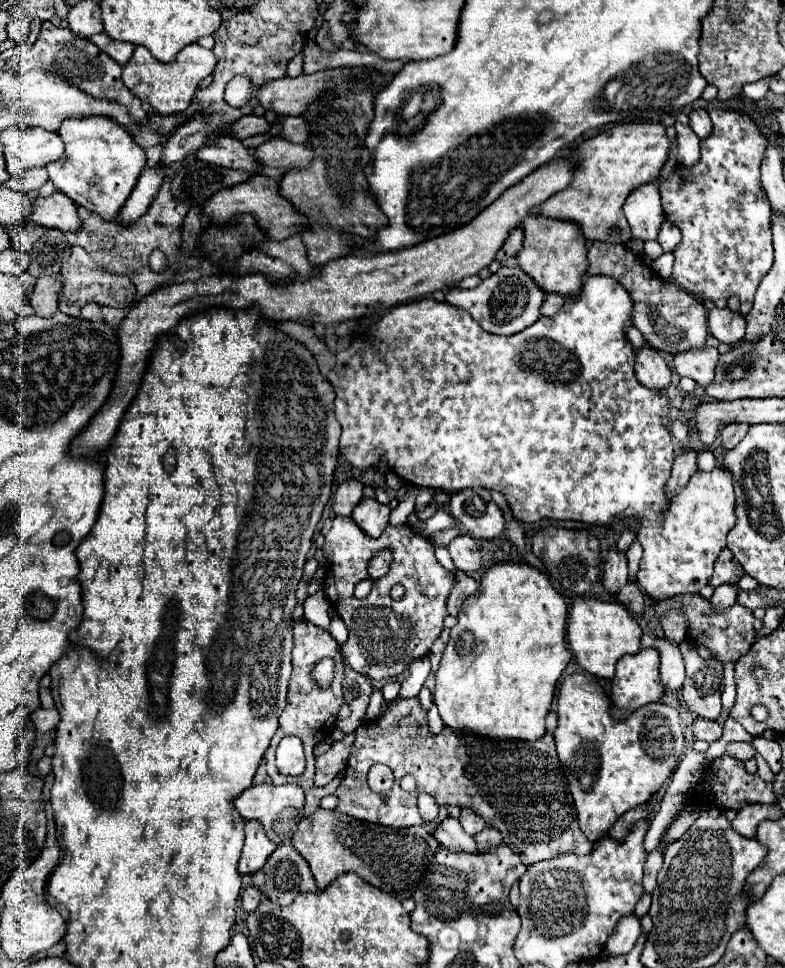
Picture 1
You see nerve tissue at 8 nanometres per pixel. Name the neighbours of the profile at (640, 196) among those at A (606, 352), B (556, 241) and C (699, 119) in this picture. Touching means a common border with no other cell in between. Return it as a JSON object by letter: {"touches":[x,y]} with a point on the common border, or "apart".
{"A":"apart","B":"apart","C":"apart"}

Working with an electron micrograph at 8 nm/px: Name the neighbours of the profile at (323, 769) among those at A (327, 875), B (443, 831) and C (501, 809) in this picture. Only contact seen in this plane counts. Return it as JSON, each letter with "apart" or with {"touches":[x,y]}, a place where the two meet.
{"A":"apart","B":"apart","C":{"touches":[350,749]}}

